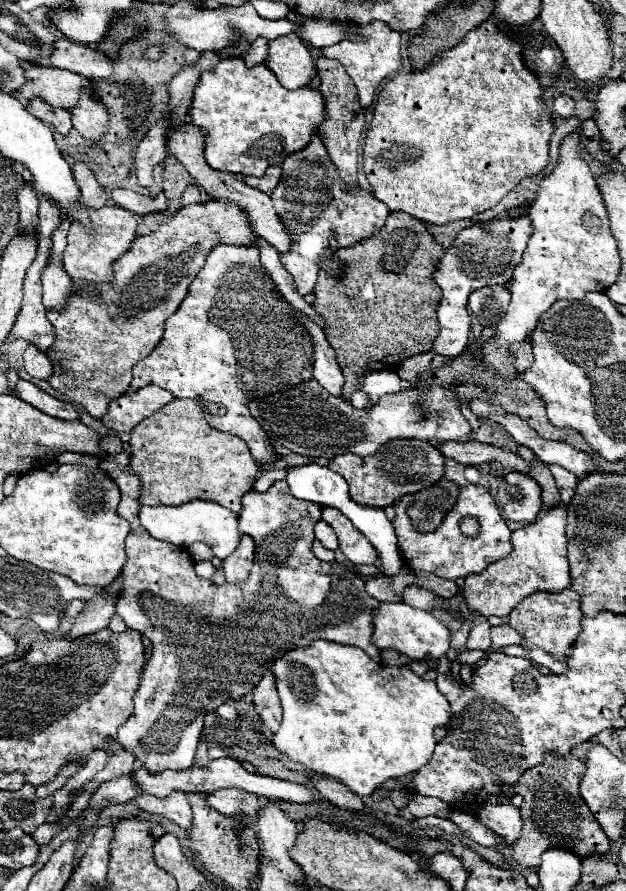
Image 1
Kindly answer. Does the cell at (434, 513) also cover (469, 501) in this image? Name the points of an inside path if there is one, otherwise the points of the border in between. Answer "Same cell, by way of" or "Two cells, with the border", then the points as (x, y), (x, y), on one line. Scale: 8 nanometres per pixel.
Two cells, with the border (428, 532), (437, 530), (444, 521), (446, 514), (449, 514), (450, 510), (454, 509), (461, 494), (461, 488)

